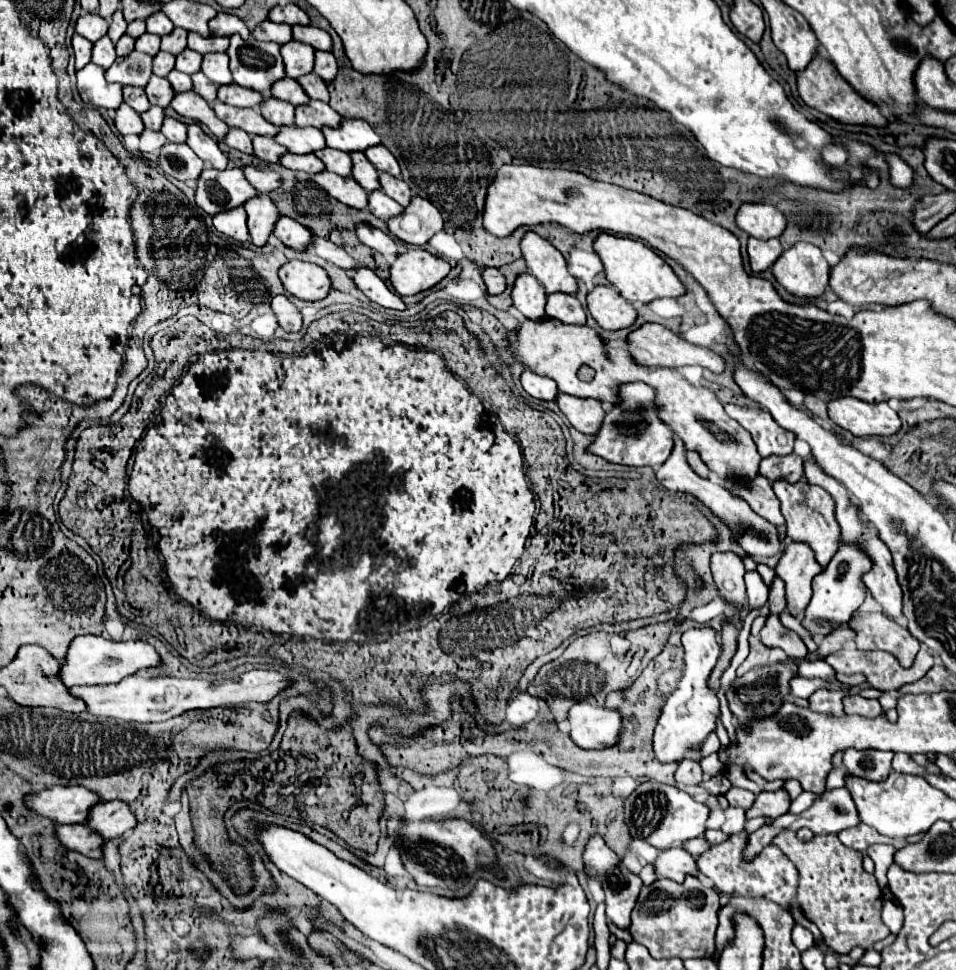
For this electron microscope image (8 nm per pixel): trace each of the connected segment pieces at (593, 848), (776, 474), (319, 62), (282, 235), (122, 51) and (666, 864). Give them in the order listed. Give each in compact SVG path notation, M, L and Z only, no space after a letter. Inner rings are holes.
M600 834L590 836L590 840L588 840L586 848L584 848L584 872L596 876L596 880L602 884L602 890L606 894L606 916L610 918L610 922L616 924L618 928L626 930L630 926L630 912L634 910L638 894L640 894L640 888L642 888L640 876L632 874L622 864L622 860L616 856L614 850L610 850L606 846L606 842L604 842L604 838Z
M788 454L782 458L778 456L762 458L758 472L766 476L770 482L776 482L776 480L798 482L804 476L804 460L796 454Z
M316 52L316 66L314 66L314 72L326 82L330 84L336 76L338 76L338 64L336 64L336 58L334 54L326 54L326 52Z
M280 216L278 222L276 222L276 228L274 228L274 236L288 248L292 250L306 250L310 244L312 244L312 234L310 230L306 230L302 224L286 218L286 216Z
M124 34L116 44L116 52L118 52L118 56L128 56L132 50L134 50L134 38Z
M670 848L660 852L654 866L658 876L672 878L676 882L684 882L686 876L698 876L696 858L688 854L684 848Z

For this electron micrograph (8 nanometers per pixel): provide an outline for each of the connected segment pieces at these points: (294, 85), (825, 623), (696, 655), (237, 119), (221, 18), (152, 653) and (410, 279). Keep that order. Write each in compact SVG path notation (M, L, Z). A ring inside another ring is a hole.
M284 78L282 82L274 82L274 86L270 88L270 96L290 102L292 106L302 106L310 100L308 94L302 90L302 86L298 86L298 82L292 78Z
M840 546L830 566L814 578L814 584L812 584L814 594L802 620L802 626L812 634L812 638L828 636L830 632L836 630L836 626L848 622L850 614L860 608L860 604L866 598L866 588L862 586L862 578L858 578L858 574L862 574L862 570L868 570L868 568L870 568L870 560L862 558L858 550L850 550L850 546Z
M694 628L682 634L682 644L686 648L686 670L662 708L662 716L654 732L654 752L660 762L676 762L686 750L696 748L710 732L716 730L716 720L720 716L720 702L716 692L708 686L710 672L720 656L720 646L716 642L716 632L712 628Z
M218 100L214 102L212 108L214 108L216 116L220 120L224 120L230 128L240 128L252 136L276 136L278 134L278 128L270 126L270 122L266 122L258 110L226 106Z
M216 14L210 20L210 32L214 36L232 36L232 34L240 34L244 40L250 36L250 30L246 28L246 24L234 16L234 14Z
M78 636L70 644L68 656L62 662L62 682L66 686L92 686L92 684L118 684L140 670L160 666L160 654L152 644L136 642L112 642L100 636Z
M408 248L390 268L390 280L400 296L412 296L434 288L450 272L450 264L424 248Z

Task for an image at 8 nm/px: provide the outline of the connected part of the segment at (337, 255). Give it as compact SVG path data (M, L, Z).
M314 238L314 246L310 246L310 250L312 250L314 254L318 254L320 258L324 258L324 260L336 264L336 266L342 268L342 270L356 270L356 268L360 266L360 264L358 264L352 256L348 256L340 246L336 246L336 244L332 244L330 240L324 240L324 238Z

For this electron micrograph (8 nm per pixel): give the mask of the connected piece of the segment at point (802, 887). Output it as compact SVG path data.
M782 830L778 836L774 836L772 840L786 856L788 860L796 866L798 870L798 906L802 910L802 914L814 922L822 936L824 936L824 942L838 954L848 954L852 948L856 946L862 946L866 950L872 948L874 942L878 940L884 940L890 932L888 928L884 926L882 918L880 918L880 912L882 912L882 892L878 888L878 882L874 878L874 874L868 874L864 868L862 868L862 854L858 850L852 850L848 846L844 846L838 836L834 834L822 834L822 836L814 836L810 842L802 842L796 832L792 830Z

